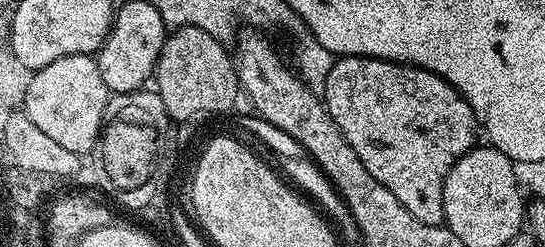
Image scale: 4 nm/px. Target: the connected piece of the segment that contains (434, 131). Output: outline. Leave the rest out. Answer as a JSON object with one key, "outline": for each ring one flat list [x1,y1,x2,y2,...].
{"outline":[[344,55,333,60,325,75,326,112,332,121,336,121,356,157,360,157,364,169,368,169,368,173,372,173,380,185,387,187,396,201,400,201,400,205,412,213,412,217,424,221,429,227,439,226,443,222,444,181,454,162,460,156,467,155,476,143,476,120,470,104,455,87,448,85,436,73,405,63,390,63,386,59]]}

